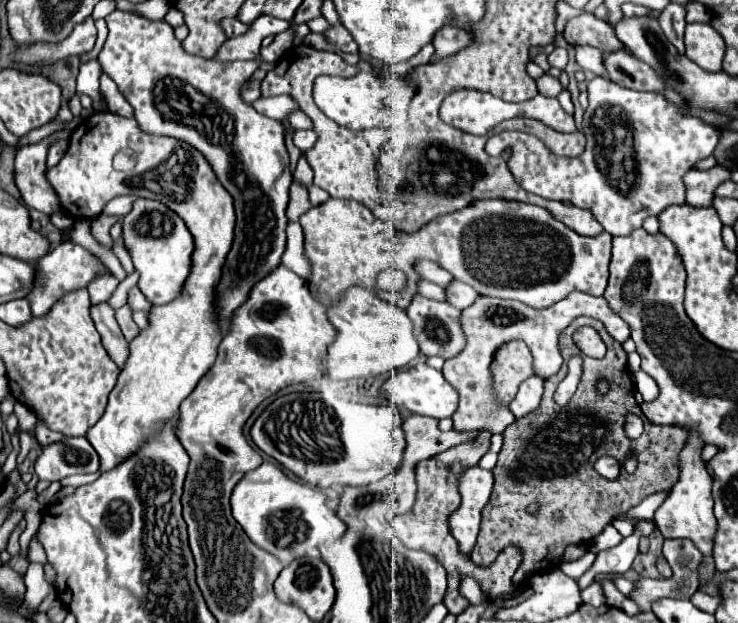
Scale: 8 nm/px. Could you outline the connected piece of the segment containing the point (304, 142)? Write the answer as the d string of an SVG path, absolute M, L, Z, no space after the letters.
M295 130L295 134L293 134L293 144L301 152L307 152L315 142L317 142L317 134L313 130Z

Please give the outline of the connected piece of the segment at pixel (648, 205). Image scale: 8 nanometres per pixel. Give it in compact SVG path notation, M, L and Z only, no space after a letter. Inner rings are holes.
M597 76L595 80L591 80L587 92L589 92L589 108L585 110L583 120L587 120L589 140L585 152L579 158L557 156L537 136L527 132L509 132L509 130L491 136L485 144L485 152L489 156L499 156L505 148L511 148L513 154L509 158L509 170L521 188L549 200L571 202L577 208L585 208L603 224L603 228L609 234L627 236L631 234L631 230L639 228L645 222L645 218L661 214L663 208L673 204L677 206L685 204L683 174L691 170L691 166L703 156L711 156L719 140L719 130L701 122L699 118L681 114L661 94L627 90L609 82L607 78ZM525 146L535 146L535 152L531 150L531 158L525 156L529 152L525 150Z

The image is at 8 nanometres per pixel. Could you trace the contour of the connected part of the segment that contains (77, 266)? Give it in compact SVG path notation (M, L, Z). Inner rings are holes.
M71 241L60 243L51 254L47 254L39 262L39 276L35 282L35 292L29 294L33 316L47 314L51 310L51 306L59 298L63 298L63 294L87 288L101 274L111 274L111 270L103 262L99 262L91 252L87 252L83 246L73 244Z

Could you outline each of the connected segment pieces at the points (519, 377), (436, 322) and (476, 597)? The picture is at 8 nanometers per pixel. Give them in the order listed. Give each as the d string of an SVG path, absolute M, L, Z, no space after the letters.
M519 340L507 342L497 350L495 360L491 364L491 372L495 394L501 402L509 404L515 398L519 384L533 376L531 360L533 358L527 344Z
M417 296L417 298L413 298L413 302L409 304L409 308L405 312L413 322L415 338L419 340L421 352L425 356L441 356L447 360L447 358L457 356L463 350L465 338L463 338L463 328L461 328L461 312L457 308L453 308L451 304Z
M463 577L461 579L459 592L471 602L471 605L478 605L486 602L479 584L471 577Z

